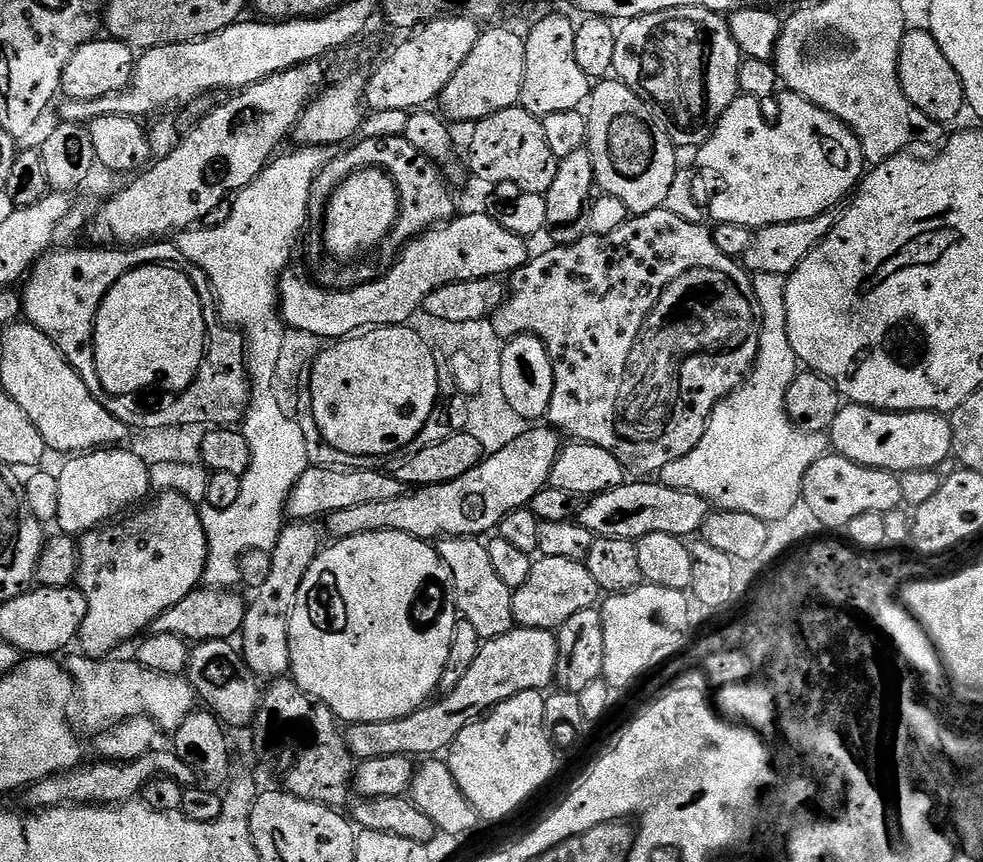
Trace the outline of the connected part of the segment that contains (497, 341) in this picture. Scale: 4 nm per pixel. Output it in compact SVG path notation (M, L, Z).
M421 311L419 320L420 337L431 344L443 359L444 356L448 359L448 364L452 367L452 376L460 387L461 397L465 401L474 396L486 398L486 392L482 392L484 386L488 382L502 380L494 376L502 376L502 354L504 353L502 337L494 330L491 319L478 322L442 322L442 318L434 318Z

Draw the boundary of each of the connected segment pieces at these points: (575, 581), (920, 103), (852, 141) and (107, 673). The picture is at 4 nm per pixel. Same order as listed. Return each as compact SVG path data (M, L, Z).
M540 556L533 559L526 582L522 582L522 586L512 593L514 618L519 627L551 632L561 628L572 615L578 614L578 610L597 607L601 596L598 582L594 582L587 563L570 558Z
M920 26L913 32L912 29L905 31L898 58L898 74L906 98L910 98L910 102L914 102L914 106L918 106L922 114L929 116L937 124L948 126L960 111L965 111L964 87L958 78L958 70L950 66L950 58L942 54L942 46L938 46L927 27Z
M787 90L779 93L776 104L776 124L767 124L764 121L764 112L761 101L755 100L752 96L745 96L743 94L736 97L735 102L730 106L730 110L726 110L726 114L722 114L722 118L717 122L716 128L712 131L712 136L707 140L700 149L698 149L698 156L700 156L700 164L708 172L713 172L718 179L724 183L724 189L717 194L712 200L712 205L707 205L706 212L709 217L713 216L713 221L716 224L733 224L734 226L746 226L753 230L758 228L766 228L769 224L781 224L782 222L798 222L799 220L812 220L818 214L823 212L833 211L837 206L839 200L847 201L850 193L859 185L862 177L866 172L866 161L862 154L862 146L858 142L858 138L838 118L834 118L826 110L822 110L818 106L814 106L806 98L802 98L796 92L789 92Z
M75 654L66 660L72 683L78 693L78 704L84 711L84 724L93 734L131 720L134 716L149 716L161 733L175 733L176 727L197 707L196 691L183 675L167 676L146 670L135 659L97 658Z

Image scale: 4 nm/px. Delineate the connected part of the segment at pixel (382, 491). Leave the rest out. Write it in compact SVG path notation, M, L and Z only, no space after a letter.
M309 467L302 478L290 490L290 498L286 516L292 522L316 522L326 518L338 510L346 510L350 506L362 506L369 502L390 502L393 498L402 498L406 494L406 485L398 482L395 474L387 471L314 468Z

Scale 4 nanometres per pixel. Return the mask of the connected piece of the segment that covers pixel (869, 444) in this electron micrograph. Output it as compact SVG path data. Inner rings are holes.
M851 402L845 403L840 409L838 418L834 418L830 429L830 444L839 455L844 456L848 460L858 462L867 468L885 468L888 472L895 472L897 474L909 472L910 470L922 470L923 468L939 469L941 467L940 463L942 463L947 456L951 457L953 455L952 426L947 415L939 412L882 412L879 408L867 408L865 404L853 404Z

